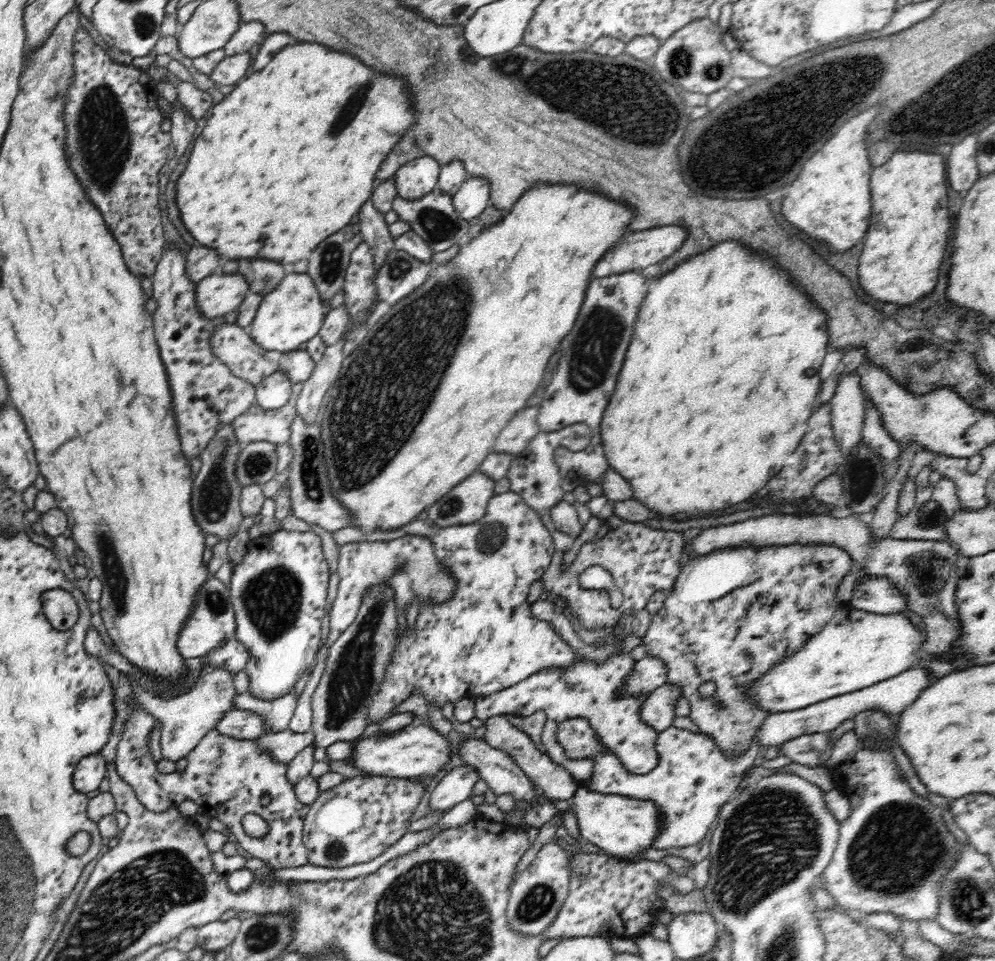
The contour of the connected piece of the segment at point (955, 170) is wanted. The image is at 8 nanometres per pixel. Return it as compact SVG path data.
M974 136L964 138L962 142L958 142L952 152L948 155L945 162L946 176L948 186L954 192L962 192L962 190L970 190L978 178L977 166L975 163L975 144Z

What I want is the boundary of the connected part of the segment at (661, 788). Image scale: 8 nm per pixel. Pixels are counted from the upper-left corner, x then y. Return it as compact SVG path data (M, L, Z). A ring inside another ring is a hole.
M568 720L558 728L557 736L569 758L595 758L590 778L586 782L578 783L578 791L584 789L594 793L620 795L651 802L656 807L659 825L650 849L658 851L685 848L700 842L714 824L720 806L736 795L740 782L751 770L752 762L761 750L754 741L747 754L732 761L726 759L706 735L670 727L657 736L655 750L659 755L658 766L649 774L634 775L624 768L617 757L598 743L588 721Z

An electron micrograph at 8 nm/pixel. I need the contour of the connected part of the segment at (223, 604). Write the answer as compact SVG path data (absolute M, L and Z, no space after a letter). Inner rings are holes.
M210 576L203 582L203 585L199 586L195 601L179 628L175 640L177 653L183 658L196 658L196 656L202 656L207 650L220 646L224 641L234 638L234 611L228 584Z

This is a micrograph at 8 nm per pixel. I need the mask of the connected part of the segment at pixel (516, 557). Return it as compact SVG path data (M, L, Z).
M508 490L504 491L504 494L492 495L492 498L488 501L486 512L480 520L462 526L438 528L431 541L434 545L438 561L450 567L450 569L454 571L454 575L456 575L456 594L452 596L452 600L448 600L448 602L444 602L444 604L440 604L440 606L431 606L431 602L424 602L424 604L420 605L419 615L417 616L413 633L410 636L407 634L407 637L402 642L399 640L396 642L396 648L394 648L394 654L392 654L392 660L390 660L388 674L386 674L386 678L384 678L384 684L380 686L380 692L376 694L376 698L374 698L372 704L370 704L369 710L371 718L369 722L380 719L384 719L385 721L387 718L390 718L391 715L389 715L389 713L393 709L392 707L400 704L414 688L417 688L419 692L424 694L426 702L427 700L433 700L433 702L437 702L437 706L441 708L446 700L455 703L455 700L459 701L462 697L474 698L489 695L518 684L518 682L526 680L526 678L532 676L532 674L540 674L540 672L546 672L546 670L568 670L568 668L574 666L576 660L580 658L576 650L553 629L551 623L530 616L530 604L525 601L526 595L528 594L530 586L534 584L534 581L538 581L538 578L545 573L544 569L548 566L556 548L550 533L544 528L540 514L530 508L530 506L527 506L519 494Z

